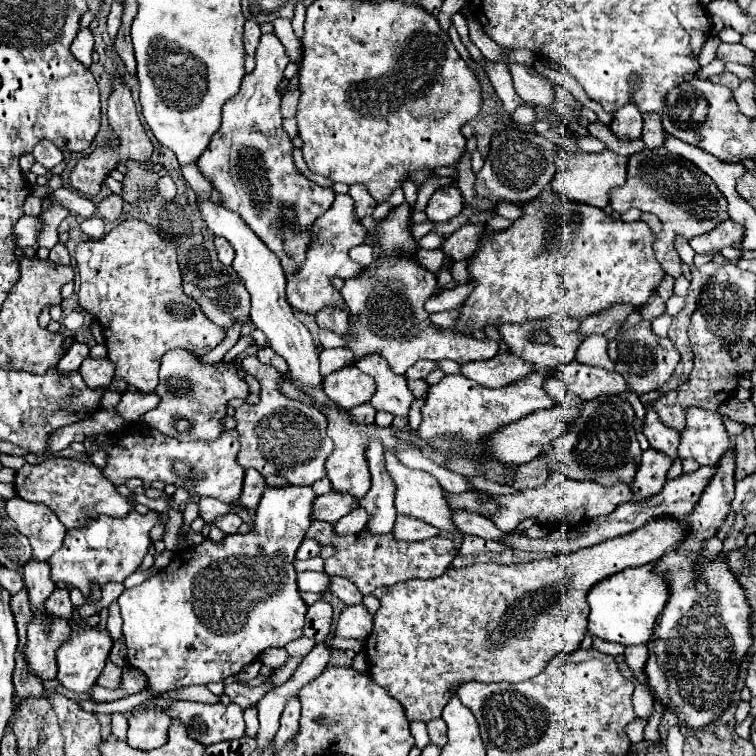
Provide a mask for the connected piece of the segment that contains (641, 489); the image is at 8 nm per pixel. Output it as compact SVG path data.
M654 449L644 451L640 467L636 469L636 475L630 483L630 489L634 495L632 503L640 503L640 501L646 501L648 497L658 495L666 483L670 465L672 465L670 457L664 457L662 453L656 453Z

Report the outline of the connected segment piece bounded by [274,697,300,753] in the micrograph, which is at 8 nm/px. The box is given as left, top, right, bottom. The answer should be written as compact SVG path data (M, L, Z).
M290 697L286 703L286 709L280 717L280 729L274 737L274 749L276 753L280 751L280 747L286 745L286 741L290 741L298 729L298 719L300 719L300 699L298 697Z

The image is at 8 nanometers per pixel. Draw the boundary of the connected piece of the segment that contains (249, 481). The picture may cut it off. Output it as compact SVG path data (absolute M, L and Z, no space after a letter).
M248 469L246 471L246 479L244 479L244 491L242 491L240 503L248 511L254 511L258 501L260 501L260 497L262 497L262 493L264 493L264 487L266 487L264 477L256 469Z

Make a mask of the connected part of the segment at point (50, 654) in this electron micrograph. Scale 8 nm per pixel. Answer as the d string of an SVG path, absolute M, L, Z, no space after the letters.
M34 613L32 625L28 625L28 645L24 653L28 653L28 665L32 665L32 673L42 679L56 677L56 649L68 639L68 623L66 619L54 617L50 631L42 625L42 615Z

